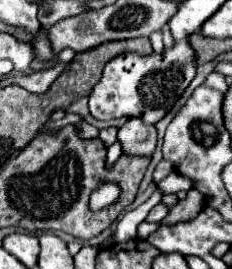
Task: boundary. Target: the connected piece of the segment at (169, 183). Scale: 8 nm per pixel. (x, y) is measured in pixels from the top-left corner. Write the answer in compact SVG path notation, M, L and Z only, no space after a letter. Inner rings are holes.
M173 172L165 180L161 180L157 184L157 188L161 188L163 194L171 194L171 192L179 192L179 190L189 190L189 188L193 188L193 184L189 180L185 180L181 174Z

